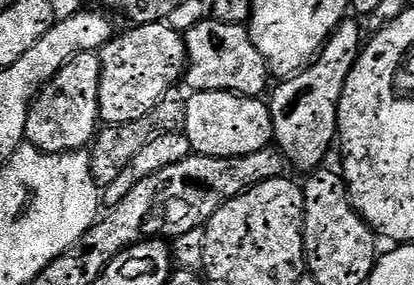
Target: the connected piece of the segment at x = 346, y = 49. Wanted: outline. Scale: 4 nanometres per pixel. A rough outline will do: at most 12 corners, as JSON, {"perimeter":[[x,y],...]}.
{"perimeter":[[343,20],[308,67],[270,92],[274,146],[324,166],[339,102],[365,46]]}

